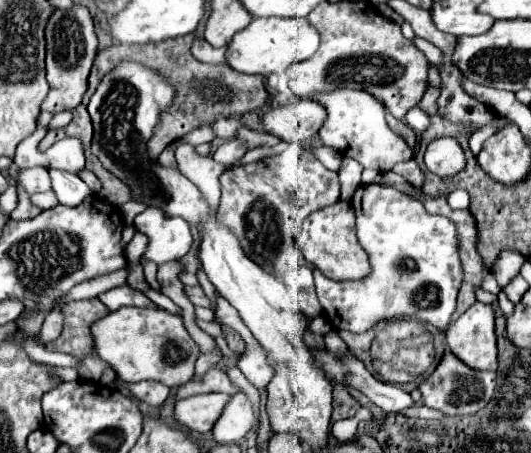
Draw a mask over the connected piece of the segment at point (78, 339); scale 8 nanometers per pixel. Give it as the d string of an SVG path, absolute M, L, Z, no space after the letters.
M83 299L67 303L63 307L63 313L65 313L63 333L59 339L47 343L45 349L69 353L83 359L93 347L91 325L105 317L109 309L99 299Z

